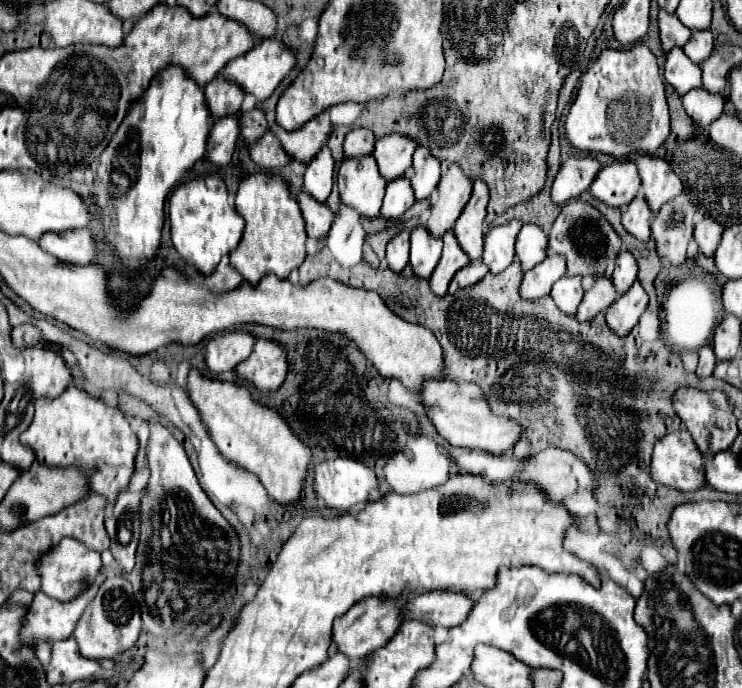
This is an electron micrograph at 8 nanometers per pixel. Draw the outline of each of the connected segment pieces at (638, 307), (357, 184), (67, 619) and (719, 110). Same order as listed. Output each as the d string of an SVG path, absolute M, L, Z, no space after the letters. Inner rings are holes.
M635 282L635 284L629 288L627 294L619 296L619 298L607 308L607 312L605 312L605 322L607 322L609 330L611 330L615 336L619 336L619 338L627 336L627 334L633 330L633 326L639 322L641 314L645 312L647 302L649 302L649 298L647 298L647 294L643 292L641 284Z
M365 156L363 160L343 160L337 178L341 204L355 208L363 218L379 216L385 186L373 156Z
M101 572L91 588L83 592L83 596L71 600L71 604L59 604L57 600L51 600L49 596L43 596L43 592L37 592L33 602L27 608L23 628L21 628L21 644L35 646L39 640L57 642L67 640L75 624L79 622L79 616L83 614L83 608L91 602L91 596L95 594L95 588L105 580L105 574Z
M695 88L683 96L683 108L687 116L701 128L707 128L715 118L723 114L723 96L711 96L701 88Z

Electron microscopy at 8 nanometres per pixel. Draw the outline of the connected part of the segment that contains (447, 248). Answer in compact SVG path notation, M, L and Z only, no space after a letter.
M447 232L447 236L443 236L443 256L431 276L431 292L439 298L443 298L447 294L449 282L455 276L455 272L459 272L463 266L467 266L471 260L467 260L467 254L461 252L453 232Z

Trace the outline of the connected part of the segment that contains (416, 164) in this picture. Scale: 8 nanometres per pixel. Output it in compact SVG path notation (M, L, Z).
M417 148L413 154L413 164L409 174L409 182L417 202L433 194L433 190L439 184L439 176L441 176L441 164L435 158L431 158L427 148Z

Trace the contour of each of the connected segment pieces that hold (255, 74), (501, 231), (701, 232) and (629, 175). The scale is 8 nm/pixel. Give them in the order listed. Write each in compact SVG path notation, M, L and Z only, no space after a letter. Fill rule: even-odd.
M263 40L263 42L255 44L247 54L231 60L221 70L221 74L229 82L235 82L237 86L241 86L245 94L253 94L259 102L263 102L273 94L273 90L279 86L279 82L289 74L289 70L293 66L295 66L295 56L293 56L293 52L289 52L285 48L283 42L279 42L279 40Z
M503 224L489 230L483 246L483 262L489 266L491 274L503 272L515 260L515 236L519 234L519 224Z
M703 218L701 222L695 224L693 240L699 246L699 252L703 256L713 256L715 248L719 246L719 236L723 234L721 224L717 224L713 218Z
M613 160L609 166L599 170L589 192L593 198L605 202L611 208L625 208L639 190L639 176L635 162Z

